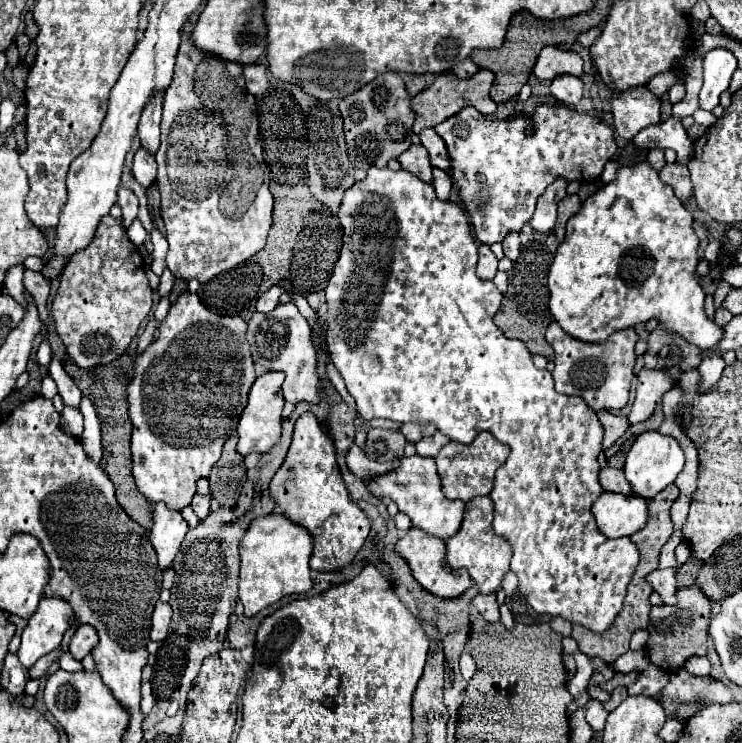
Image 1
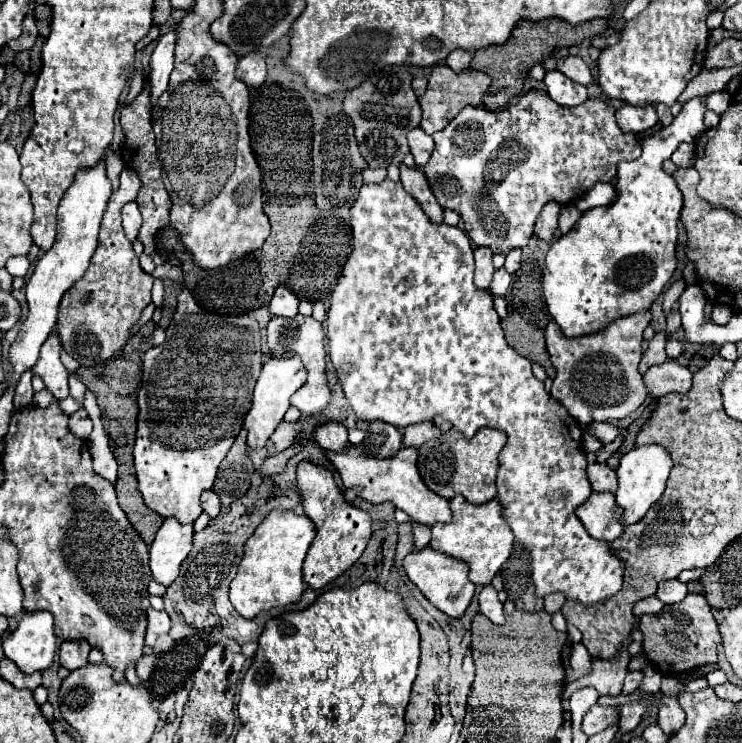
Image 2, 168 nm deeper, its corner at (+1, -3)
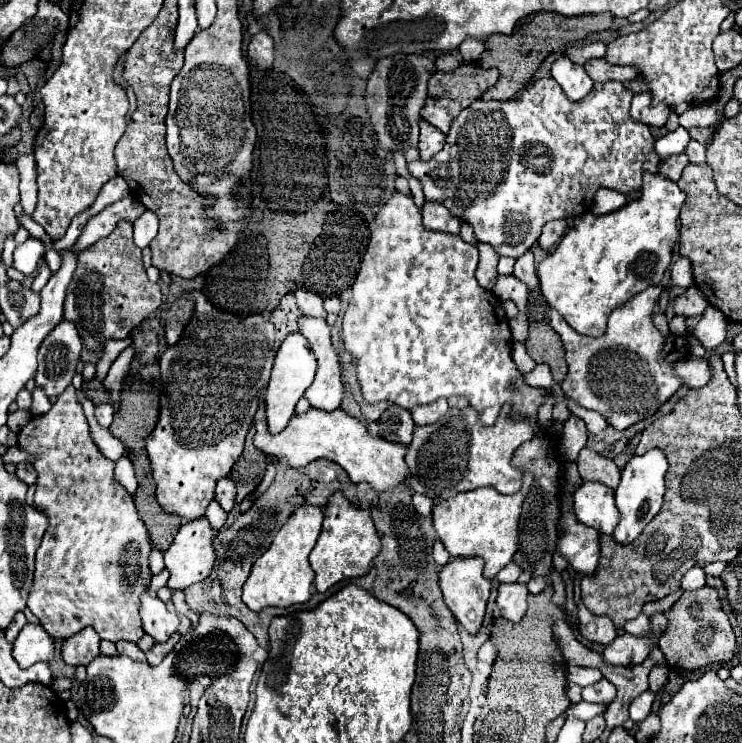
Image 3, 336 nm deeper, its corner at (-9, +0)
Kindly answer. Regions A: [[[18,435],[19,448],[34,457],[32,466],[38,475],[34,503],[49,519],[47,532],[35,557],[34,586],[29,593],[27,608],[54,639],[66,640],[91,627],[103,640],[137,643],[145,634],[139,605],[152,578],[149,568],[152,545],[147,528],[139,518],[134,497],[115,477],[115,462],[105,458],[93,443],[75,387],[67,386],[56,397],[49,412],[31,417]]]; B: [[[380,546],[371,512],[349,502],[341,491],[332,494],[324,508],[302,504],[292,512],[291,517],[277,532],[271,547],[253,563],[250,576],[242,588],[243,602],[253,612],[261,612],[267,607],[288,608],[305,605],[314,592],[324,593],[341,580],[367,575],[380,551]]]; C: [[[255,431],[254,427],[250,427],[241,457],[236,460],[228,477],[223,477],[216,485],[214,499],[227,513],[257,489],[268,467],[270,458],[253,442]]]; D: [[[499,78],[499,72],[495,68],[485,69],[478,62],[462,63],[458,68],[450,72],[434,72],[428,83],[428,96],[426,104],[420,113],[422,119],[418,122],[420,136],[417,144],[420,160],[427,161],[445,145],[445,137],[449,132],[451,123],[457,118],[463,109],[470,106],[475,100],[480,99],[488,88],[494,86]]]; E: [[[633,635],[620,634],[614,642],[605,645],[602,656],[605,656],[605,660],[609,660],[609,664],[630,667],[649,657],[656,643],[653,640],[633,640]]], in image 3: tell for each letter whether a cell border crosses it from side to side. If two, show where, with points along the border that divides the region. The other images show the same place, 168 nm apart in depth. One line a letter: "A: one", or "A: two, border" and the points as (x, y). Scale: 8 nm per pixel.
A: one
B: two, border (323, 508), (320, 533), (308, 555), (308, 561), (313, 572), (313, 588), (315, 591)
C: two, border (227, 477), (234, 484), (236, 490), (235, 503), (237, 505)
D: two, border (422, 119), (434, 125), (446, 134)
E: one

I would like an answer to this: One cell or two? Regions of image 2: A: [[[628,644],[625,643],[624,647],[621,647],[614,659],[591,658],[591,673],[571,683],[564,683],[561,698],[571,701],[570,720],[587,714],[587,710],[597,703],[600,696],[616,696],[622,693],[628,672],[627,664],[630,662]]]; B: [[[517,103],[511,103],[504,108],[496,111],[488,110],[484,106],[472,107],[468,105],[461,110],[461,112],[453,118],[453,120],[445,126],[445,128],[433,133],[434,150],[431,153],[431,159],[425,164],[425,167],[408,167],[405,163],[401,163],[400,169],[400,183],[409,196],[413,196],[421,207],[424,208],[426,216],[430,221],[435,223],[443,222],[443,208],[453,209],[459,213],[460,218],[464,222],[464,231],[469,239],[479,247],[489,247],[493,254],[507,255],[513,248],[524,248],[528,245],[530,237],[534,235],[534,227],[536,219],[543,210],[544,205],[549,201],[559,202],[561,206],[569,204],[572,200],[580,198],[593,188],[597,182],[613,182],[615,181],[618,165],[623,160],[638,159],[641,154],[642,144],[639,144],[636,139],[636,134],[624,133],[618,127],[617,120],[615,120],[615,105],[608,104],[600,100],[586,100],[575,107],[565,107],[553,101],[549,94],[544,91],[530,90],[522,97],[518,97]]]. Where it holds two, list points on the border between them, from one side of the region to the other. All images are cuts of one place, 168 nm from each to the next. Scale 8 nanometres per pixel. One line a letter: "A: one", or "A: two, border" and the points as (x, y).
A: two, border (600, 695), (592, 686), (585, 686), (574, 691), (569, 699)
B: two, border (422, 168), (421, 172), (428, 181), (432, 195), (442, 208)

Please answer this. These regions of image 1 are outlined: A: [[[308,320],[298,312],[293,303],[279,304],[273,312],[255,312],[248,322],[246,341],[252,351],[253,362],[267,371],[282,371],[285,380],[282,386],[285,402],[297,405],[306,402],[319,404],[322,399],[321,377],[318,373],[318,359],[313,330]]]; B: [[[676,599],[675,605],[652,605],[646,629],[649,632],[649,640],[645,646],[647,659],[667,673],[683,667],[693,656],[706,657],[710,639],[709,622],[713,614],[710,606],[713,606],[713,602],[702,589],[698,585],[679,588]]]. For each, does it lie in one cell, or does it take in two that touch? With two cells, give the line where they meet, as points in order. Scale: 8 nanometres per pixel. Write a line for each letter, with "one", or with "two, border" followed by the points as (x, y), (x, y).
A: one
B: one

